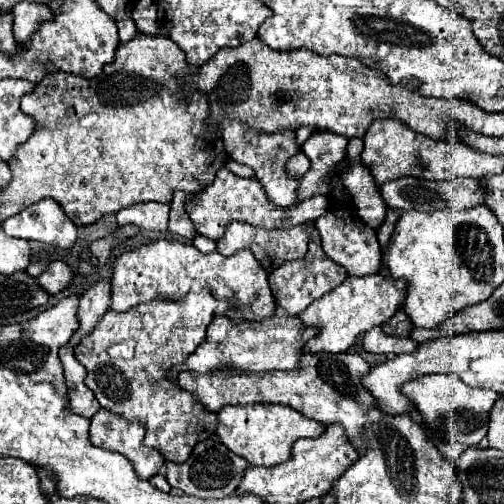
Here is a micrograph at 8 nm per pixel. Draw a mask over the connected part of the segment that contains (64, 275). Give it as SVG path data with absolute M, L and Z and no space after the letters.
M51 262L47 266L47 270L39 276L39 284L45 292L49 292L51 296L53 294L59 294L61 290L65 290L75 278L75 272L71 270L69 264L65 262Z

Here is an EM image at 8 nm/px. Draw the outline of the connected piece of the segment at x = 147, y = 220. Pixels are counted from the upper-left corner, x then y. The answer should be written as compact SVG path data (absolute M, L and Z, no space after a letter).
M141 202L137 206L129 206L121 212L117 212L117 222L119 222L119 226L135 224L139 228L165 232L167 222L169 222L169 204Z

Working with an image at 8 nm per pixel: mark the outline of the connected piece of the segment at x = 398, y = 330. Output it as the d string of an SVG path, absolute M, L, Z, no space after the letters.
M401 308L389 322L385 322L381 326L381 330L385 334L391 334L391 336L409 336L409 326L413 326L413 324L411 324L411 320L405 316L405 312Z

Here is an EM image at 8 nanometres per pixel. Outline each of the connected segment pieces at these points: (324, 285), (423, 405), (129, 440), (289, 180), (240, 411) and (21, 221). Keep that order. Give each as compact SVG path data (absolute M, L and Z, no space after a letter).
M309 222L309 250L301 260L295 262L285 262L283 266L277 268L277 272L269 274L269 286L271 292L279 304L279 308L285 310L287 316L299 316L313 300L319 300L323 294L339 286L349 274L345 268L341 268L337 262L329 260L321 248L319 232L315 230L315 224Z
M453 374L421 376L417 380L407 382L403 386L403 392L425 418L425 426L429 428L435 442L443 442L443 444L459 442L463 446L477 446L481 442L481 438L485 438L489 410L501 398L493 390L471 388Z
M99 410L91 420L91 442L103 450L123 454L135 468L137 476L149 480L163 466L163 456L143 446L145 428L129 424L121 416Z
M223 120L221 132L223 132L223 142L225 142L225 150L229 158L253 168L257 180L263 184L273 204L289 206L293 204L293 200L297 200L299 178L293 178L287 174L289 158L301 152L301 146L295 140L295 132L271 132L271 134L269 132L249 132L249 128L245 128L245 124L237 124L237 120Z
M247 404L247 406L225 406L217 412L219 440L231 448L237 456L245 458L251 466L277 466L289 460L291 448L297 438L317 438L325 432L323 424L301 416L283 404Z
M53 198L39 200L17 216L7 218L3 230L9 236L37 240L61 250L69 250L77 240L77 226Z

